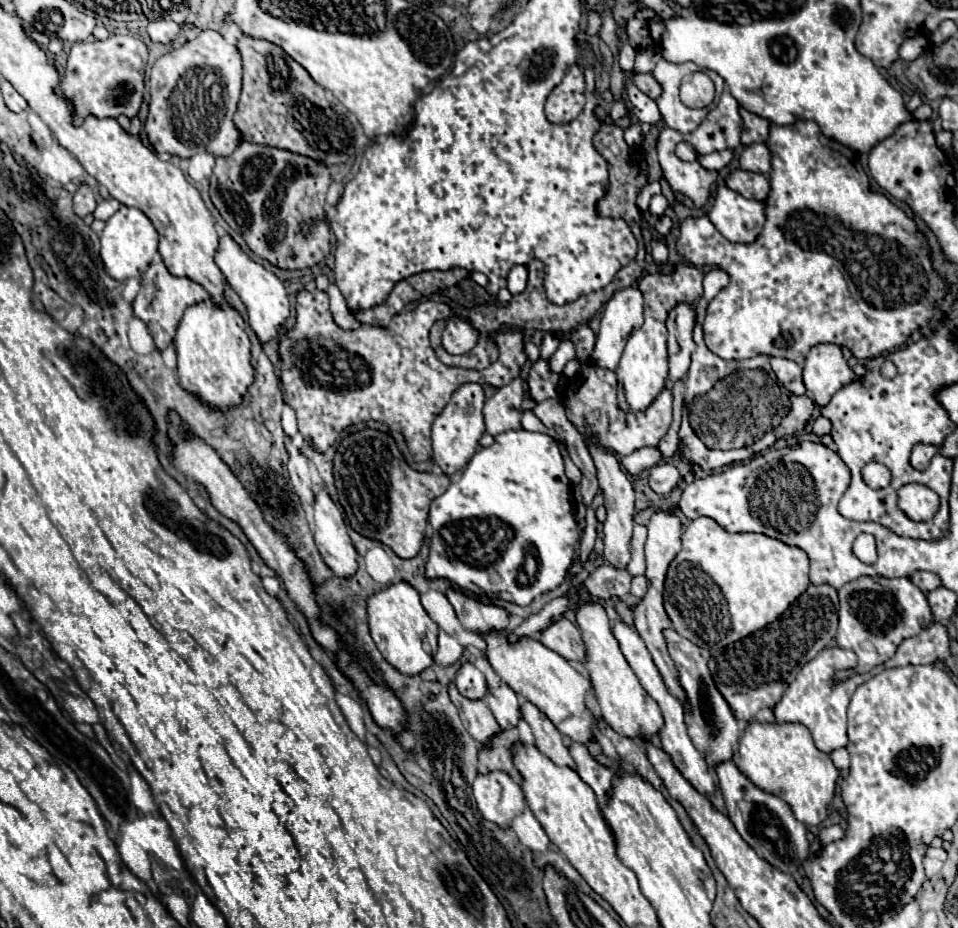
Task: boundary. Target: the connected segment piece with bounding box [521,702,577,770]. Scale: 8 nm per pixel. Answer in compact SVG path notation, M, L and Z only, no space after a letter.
M525 702L521 706L521 714L523 720L531 726L533 736L535 736L535 746L541 754L545 754L549 760L553 760L559 766L569 766L573 770L577 770L575 760L569 754L569 748L563 740L563 736L559 734L559 730L551 724L551 720L535 706Z

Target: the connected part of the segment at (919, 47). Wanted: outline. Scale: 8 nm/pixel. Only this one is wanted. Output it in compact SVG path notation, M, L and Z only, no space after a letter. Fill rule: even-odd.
M917 36L917 38L905 40L905 42L901 44L901 48L899 48L899 56L901 56L905 62L913 62L913 60L917 60L917 58L925 52L927 44L929 44L929 42L927 42L925 36Z

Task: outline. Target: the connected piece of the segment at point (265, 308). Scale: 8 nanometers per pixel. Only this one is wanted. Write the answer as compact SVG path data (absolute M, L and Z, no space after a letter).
M223 236L219 240L219 252L215 256L215 262L221 268L221 272L225 274L229 286L245 302L247 314L249 314L249 326L255 330L257 338L263 344L269 344L271 340L277 340L279 332L281 332L281 328L283 328L283 324L285 324L285 320L289 318L289 312L291 312L289 296L283 288L283 282L273 272L269 272L261 264L253 262L229 236Z

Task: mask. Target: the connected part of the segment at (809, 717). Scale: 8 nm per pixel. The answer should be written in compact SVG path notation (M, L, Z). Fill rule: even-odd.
M837 644L821 650L811 662L807 662L797 678L787 686L783 698L779 704L773 708L775 722L785 724L785 722L797 722L803 724L811 730L815 746L829 754L837 748L847 746L847 706L849 700L859 684L869 680L869 674L853 674L843 682L835 680L835 672L839 670L851 670L857 666L857 654L853 650L841 648Z

